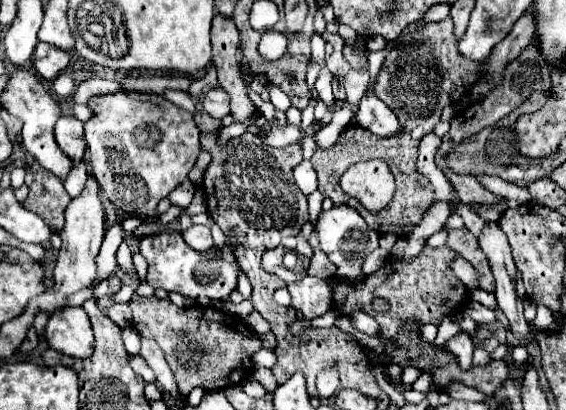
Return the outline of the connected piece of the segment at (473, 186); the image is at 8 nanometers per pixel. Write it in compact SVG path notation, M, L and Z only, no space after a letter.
M446 168L444 174L452 182L452 186L456 188L458 198L464 200L468 206L472 202L498 202L498 200L502 200L500 196L492 194L490 190L486 190L472 174L458 174L458 172L452 172L450 168Z

